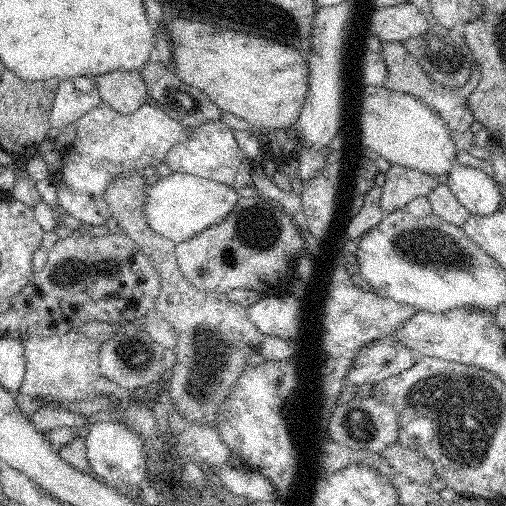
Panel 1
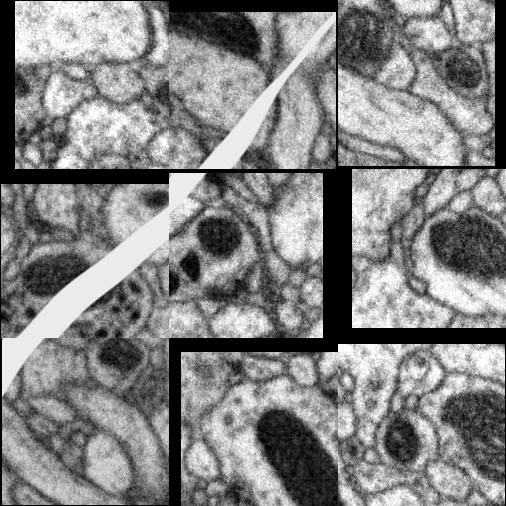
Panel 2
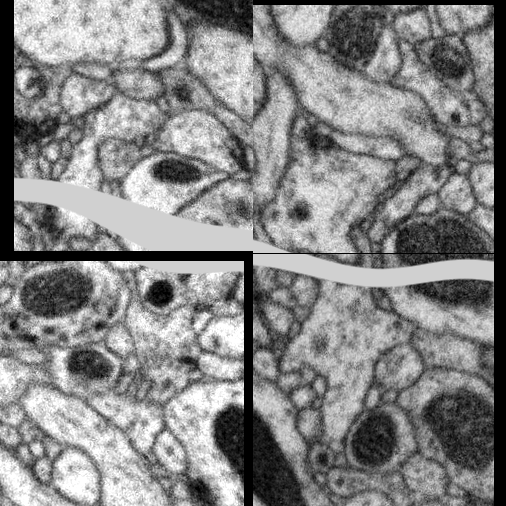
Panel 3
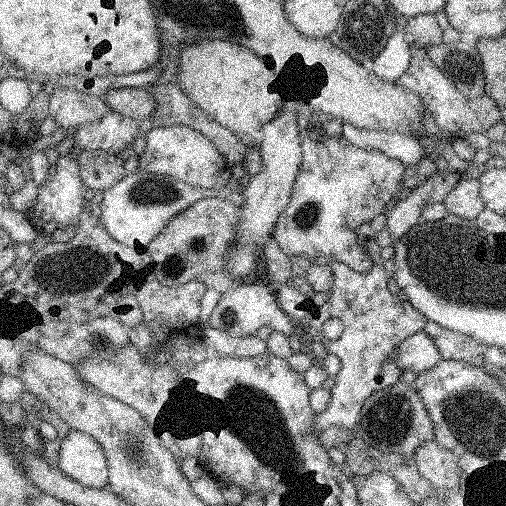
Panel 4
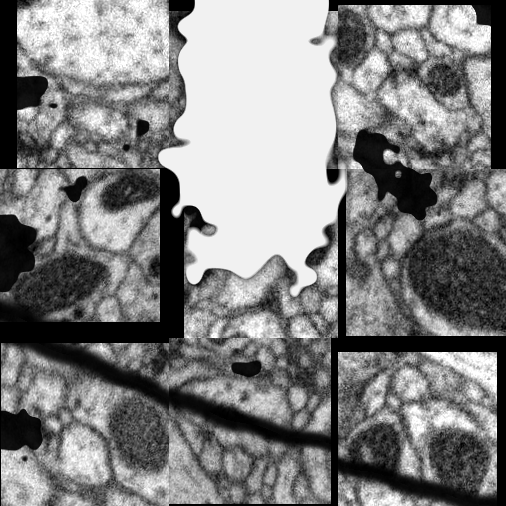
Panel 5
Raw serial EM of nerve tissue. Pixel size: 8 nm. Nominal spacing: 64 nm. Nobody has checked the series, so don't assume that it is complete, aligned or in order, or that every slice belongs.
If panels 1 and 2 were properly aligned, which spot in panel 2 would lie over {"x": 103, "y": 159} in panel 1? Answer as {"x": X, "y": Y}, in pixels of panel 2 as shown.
{"x": 93, "y": 148}

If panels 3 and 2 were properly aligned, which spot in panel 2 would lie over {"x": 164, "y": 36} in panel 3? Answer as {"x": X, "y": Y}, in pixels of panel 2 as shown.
{"x": 151, "y": 39}

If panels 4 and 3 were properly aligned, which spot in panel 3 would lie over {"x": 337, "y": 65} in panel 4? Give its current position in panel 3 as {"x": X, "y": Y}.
{"x": 325, "y": 67}

